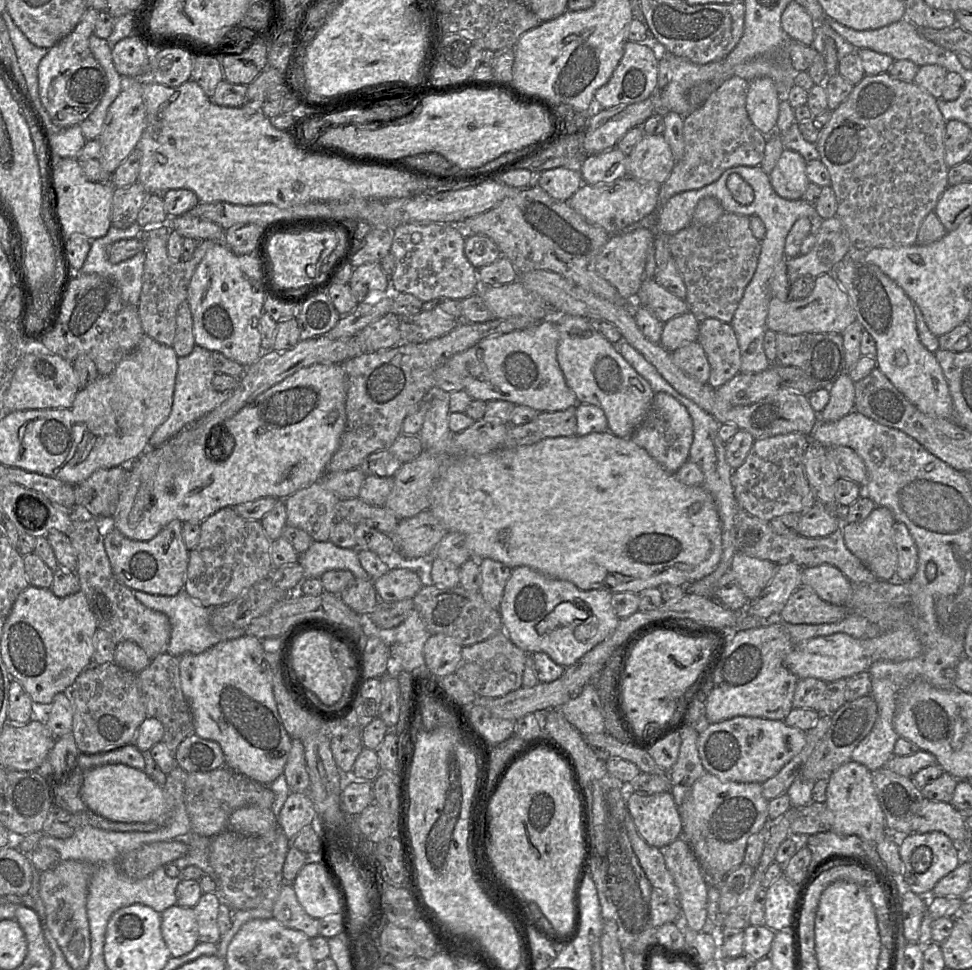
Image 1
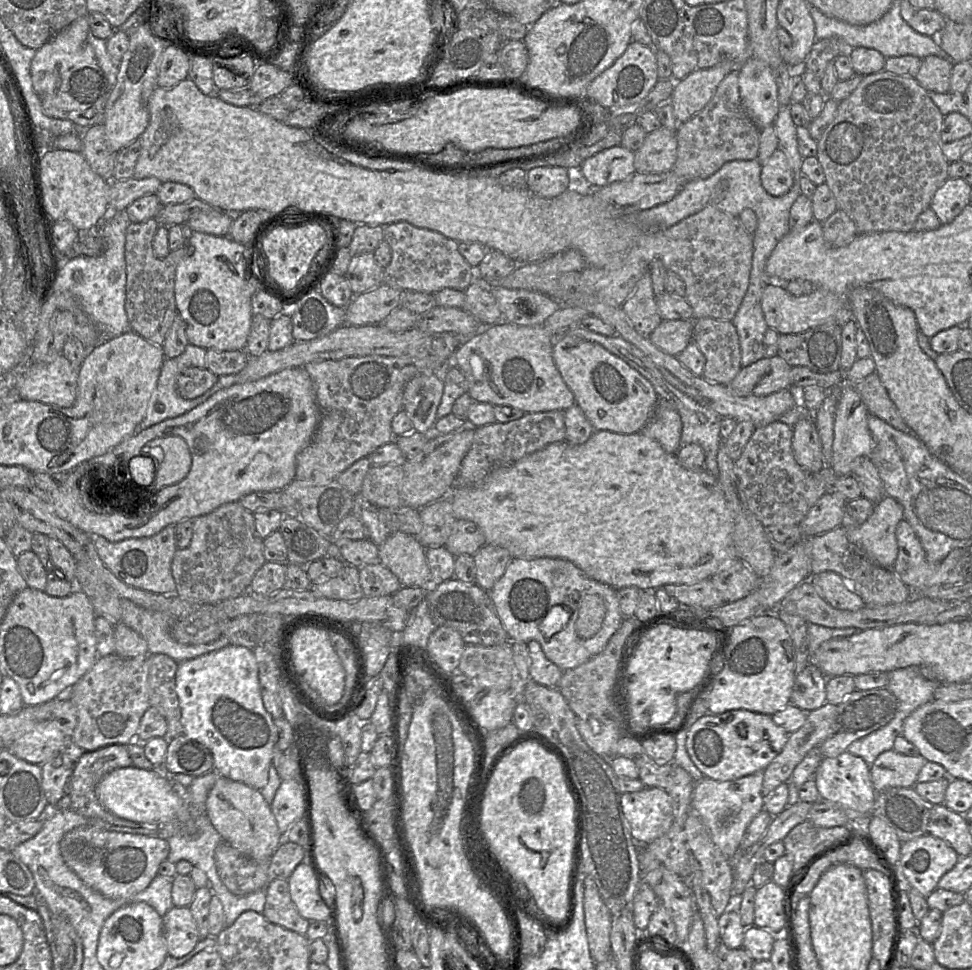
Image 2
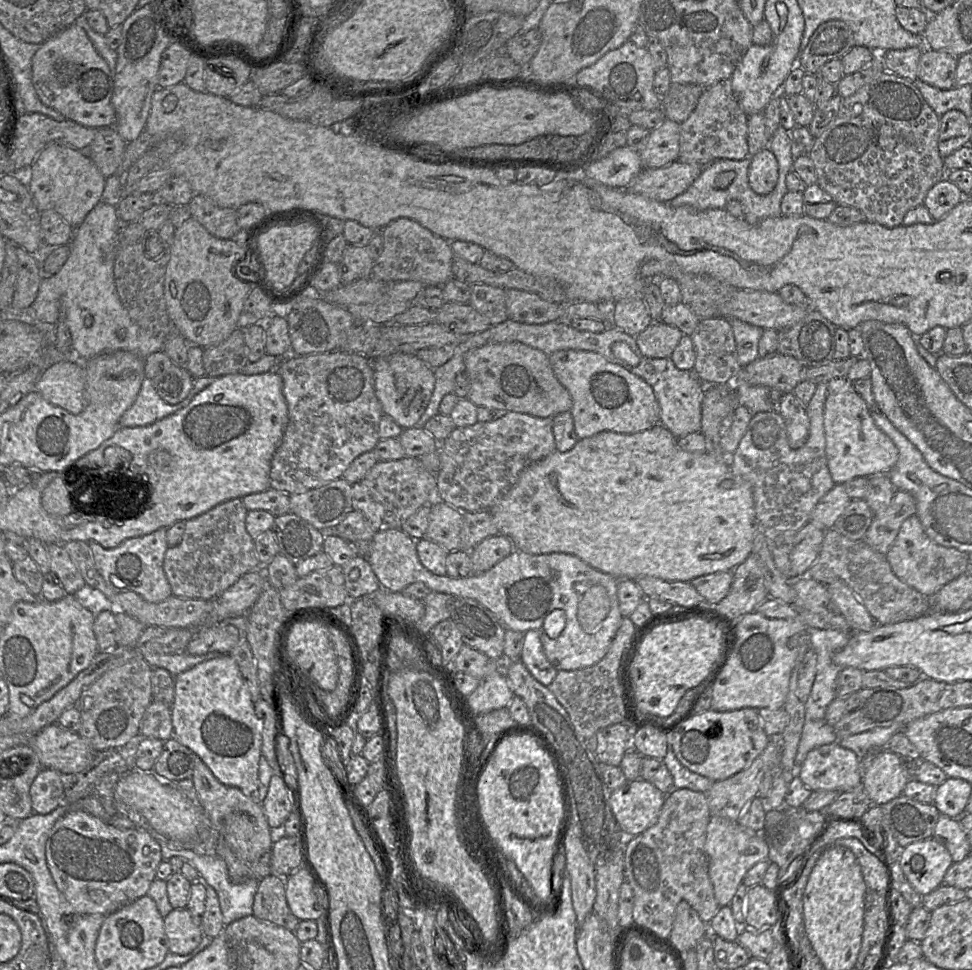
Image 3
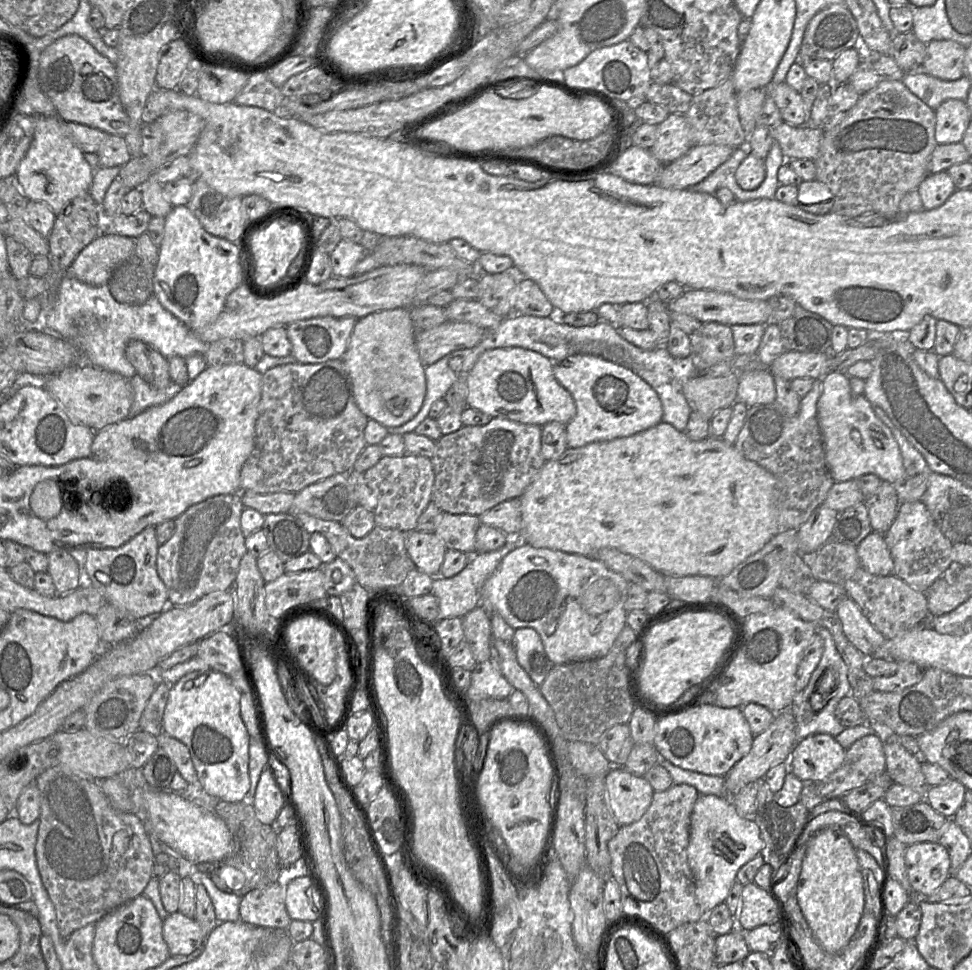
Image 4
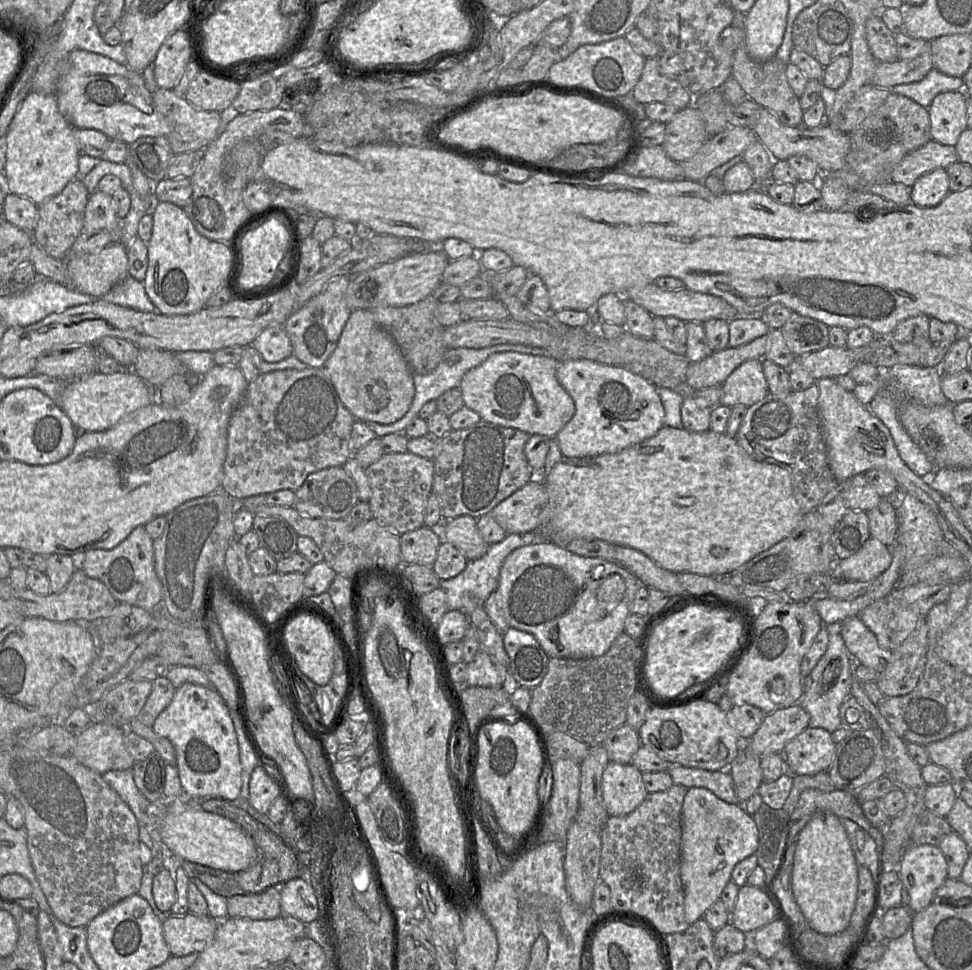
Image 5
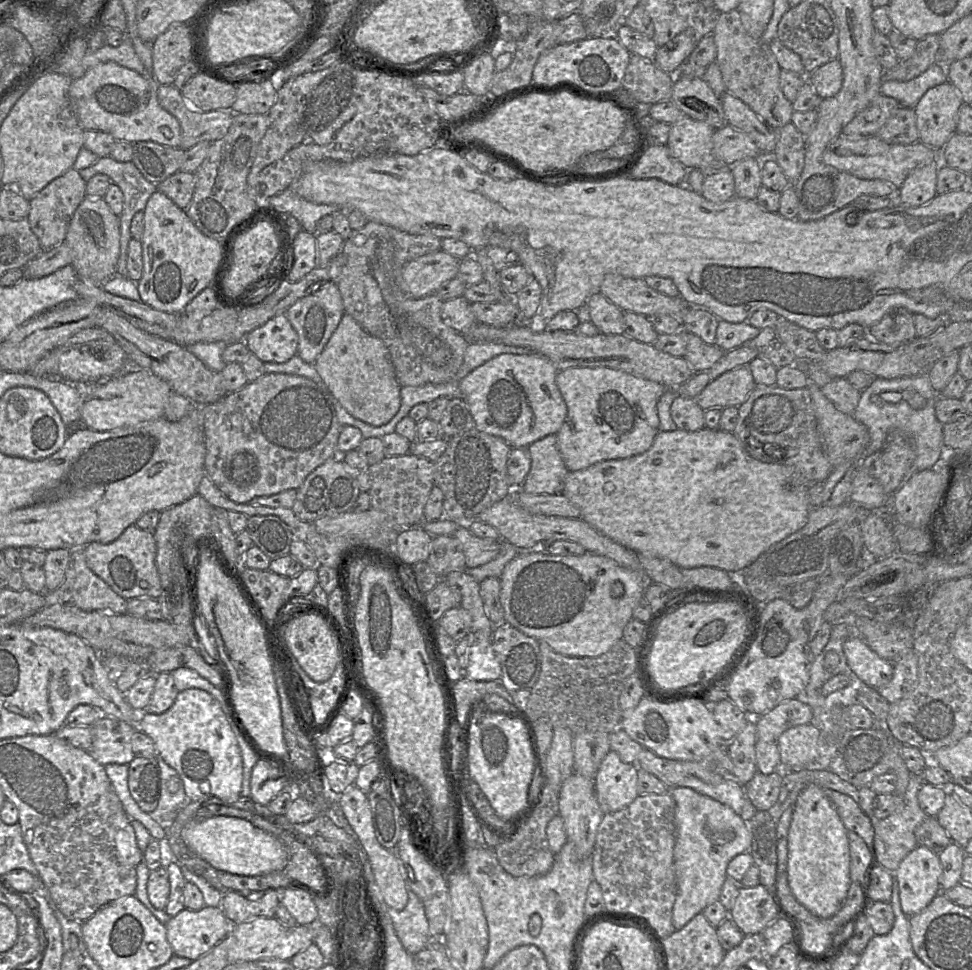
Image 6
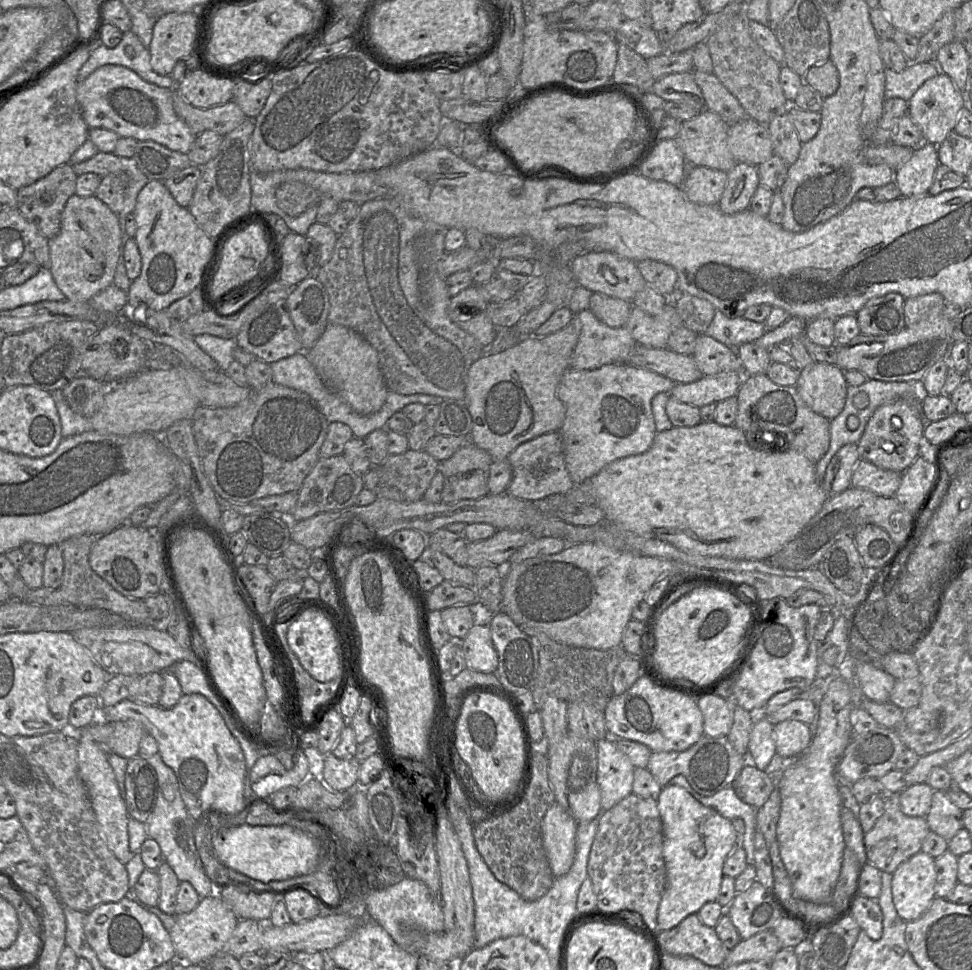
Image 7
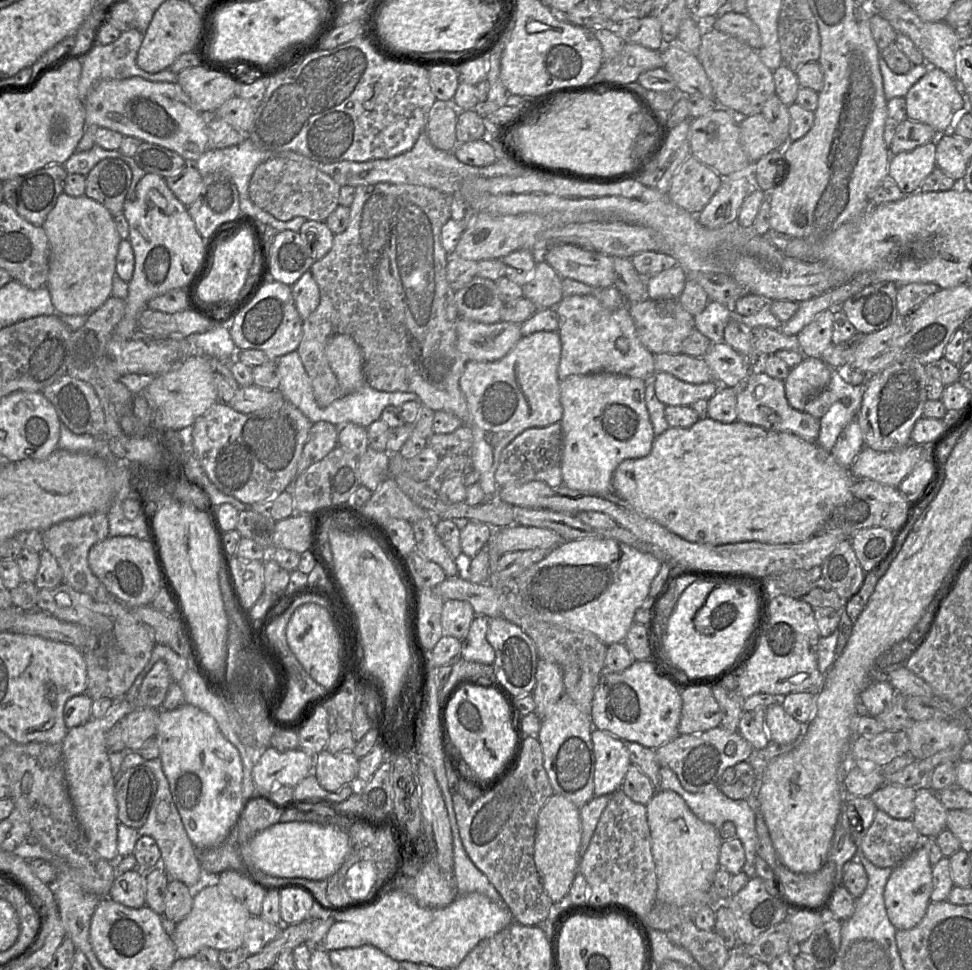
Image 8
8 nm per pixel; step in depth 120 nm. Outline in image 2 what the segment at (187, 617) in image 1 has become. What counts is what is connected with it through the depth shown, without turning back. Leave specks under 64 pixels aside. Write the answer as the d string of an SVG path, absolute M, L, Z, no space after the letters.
M121 598L121 609L122 623L146 641L149 654L164 654L180 663L230 645L225 636L208 644L180 644L170 634L173 621L166 615L142 608L124 598Z

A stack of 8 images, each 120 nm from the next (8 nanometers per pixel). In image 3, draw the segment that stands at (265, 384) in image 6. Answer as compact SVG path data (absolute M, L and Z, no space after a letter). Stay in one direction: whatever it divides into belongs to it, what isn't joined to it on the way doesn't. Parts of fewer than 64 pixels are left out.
M335 350L289 356L275 370L283 381L289 420L271 461L270 488L293 495L321 487L342 478L356 457L374 450L380 440L378 431L383 410L375 394L374 370L370 359L361 354Z

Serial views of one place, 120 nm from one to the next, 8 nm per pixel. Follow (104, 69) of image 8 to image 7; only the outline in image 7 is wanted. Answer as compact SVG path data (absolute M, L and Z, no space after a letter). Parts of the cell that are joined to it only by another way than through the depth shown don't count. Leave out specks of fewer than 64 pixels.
M131 30L123 33L121 41L114 48L108 48L100 42L91 48L88 60L78 72L77 86L96 69L107 64L121 65L131 69L143 80L159 87L169 89L176 87L170 75L163 76L152 69L149 50Z

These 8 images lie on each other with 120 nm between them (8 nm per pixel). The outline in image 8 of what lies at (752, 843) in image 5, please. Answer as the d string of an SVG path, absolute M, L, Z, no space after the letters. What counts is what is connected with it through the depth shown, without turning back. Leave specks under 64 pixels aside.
M657 790L646 805L657 876L657 902L684 906L712 889L723 840L714 825L700 820L672 790Z

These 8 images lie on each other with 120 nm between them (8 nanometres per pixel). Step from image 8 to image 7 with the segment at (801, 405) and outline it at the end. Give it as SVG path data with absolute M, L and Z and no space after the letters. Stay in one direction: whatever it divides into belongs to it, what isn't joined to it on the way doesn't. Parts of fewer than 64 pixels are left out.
M813 362L799 372L796 388L804 403L829 421L837 417L846 402L848 383L836 365Z

